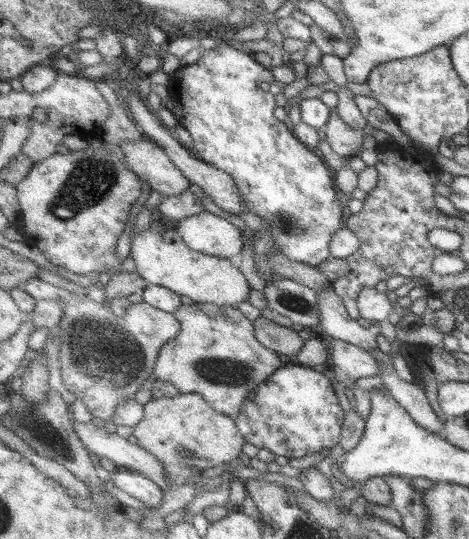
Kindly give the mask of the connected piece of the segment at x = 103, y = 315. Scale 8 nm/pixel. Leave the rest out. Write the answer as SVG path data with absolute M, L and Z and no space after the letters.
M32 278L24 285L24 288L37 300L55 299L63 303L64 317L59 327L63 384L76 396L76 399L84 402L93 417L101 419L105 423L112 422L120 404L135 398L136 393L142 389L142 385L154 376L154 370L159 363L164 346L176 339L183 330L179 313L161 310L146 301L131 304L125 311L125 315L120 317L112 311L109 299L98 303L88 296L81 298L73 294L73 291L56 287L56 284L46 283L40 278Z

